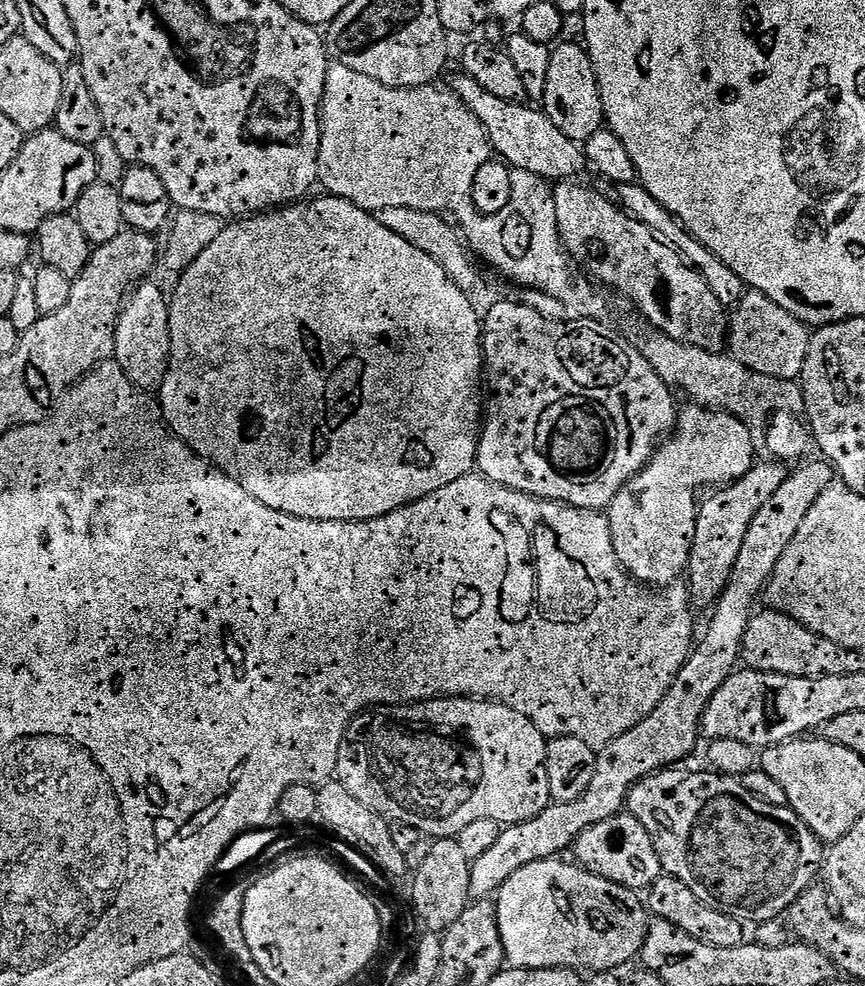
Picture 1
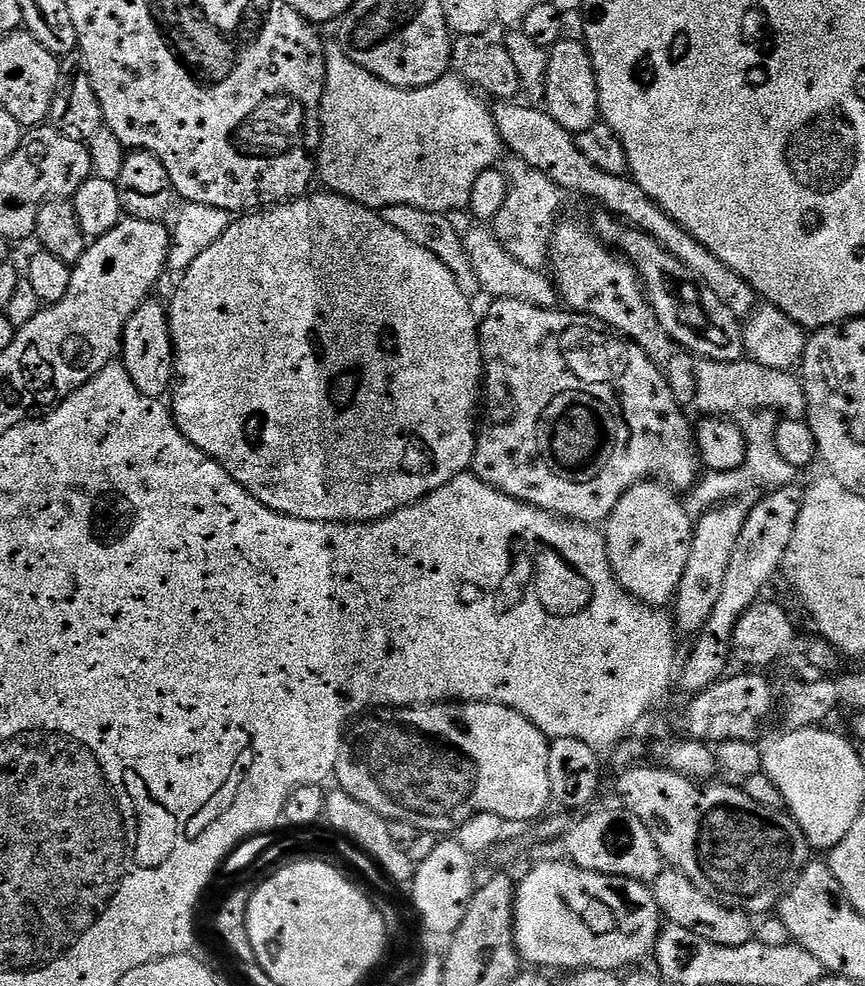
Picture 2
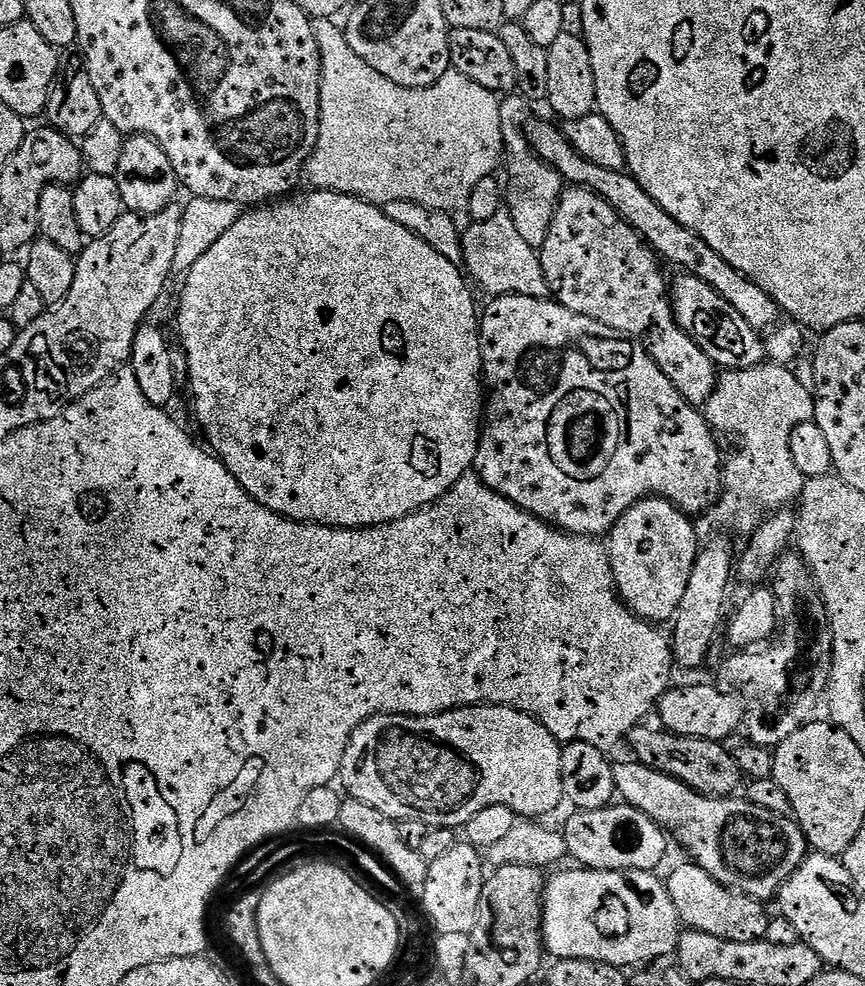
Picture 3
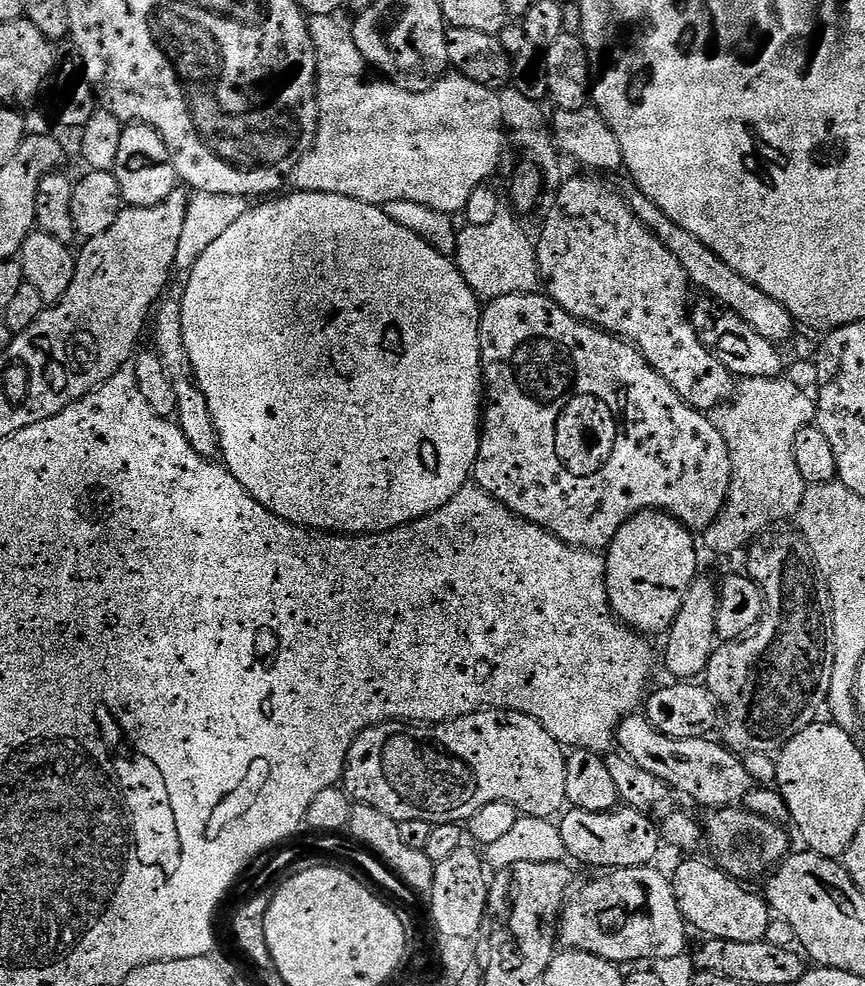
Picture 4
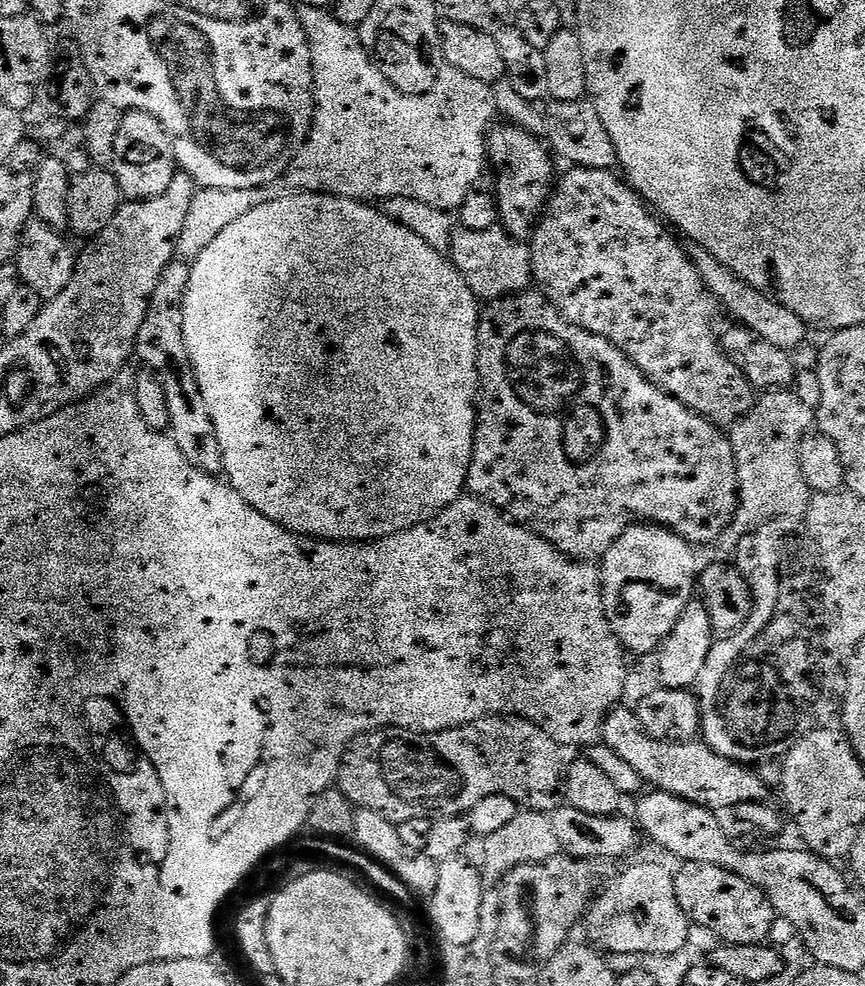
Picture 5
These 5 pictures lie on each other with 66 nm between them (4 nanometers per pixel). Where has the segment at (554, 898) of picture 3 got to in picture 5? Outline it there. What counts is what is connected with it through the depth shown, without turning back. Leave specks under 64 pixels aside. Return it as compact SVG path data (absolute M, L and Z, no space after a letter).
M636 864L628 868L608 889L601 891L588 908L588 914L582 921L588 927L587 939L601 953L617 956L618 954L674 954L690 944L688 928L690 921L687 914L678 906L676 882L671 871L667 872L660 864Z

